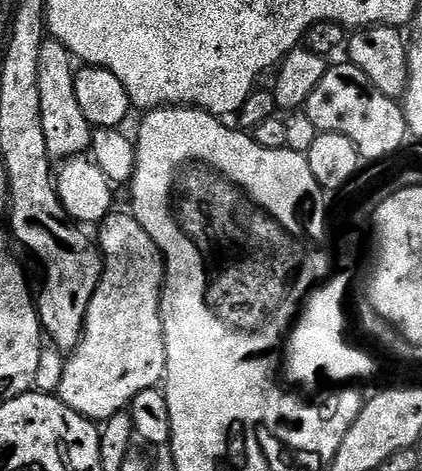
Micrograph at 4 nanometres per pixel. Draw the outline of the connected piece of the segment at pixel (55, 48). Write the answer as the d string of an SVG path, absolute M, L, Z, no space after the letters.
M54 38L43 41L41 46L41 62L37 70L37 86L41 93L41 126L45 126L45 146L49 146L49 154L52 161L64 162L72 157L82 157L90 149L92 126L81 114L81 106L77 102L77 86L75 85L76 69L73 65L73 57L65 45Z

